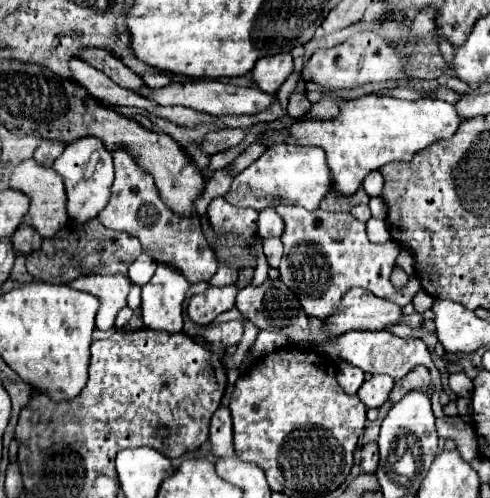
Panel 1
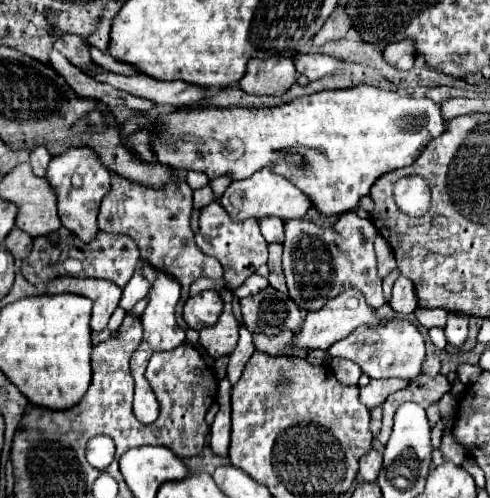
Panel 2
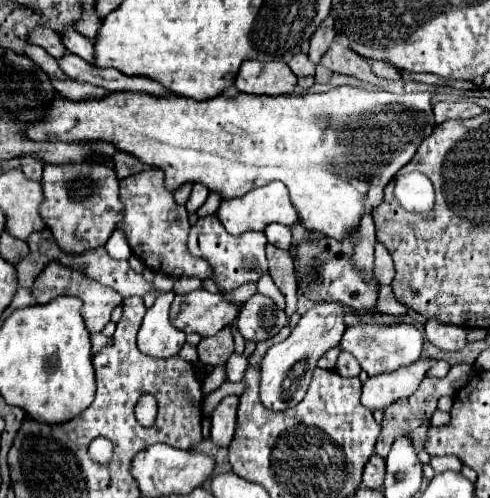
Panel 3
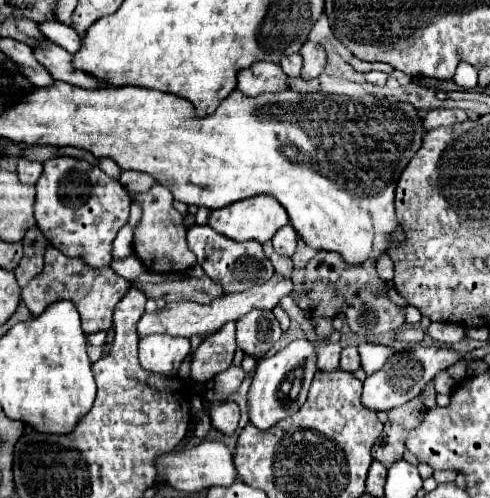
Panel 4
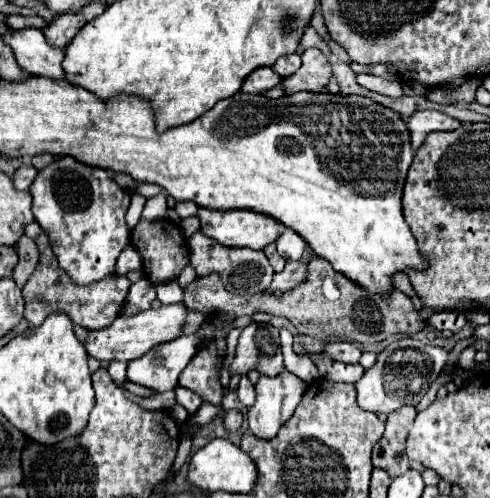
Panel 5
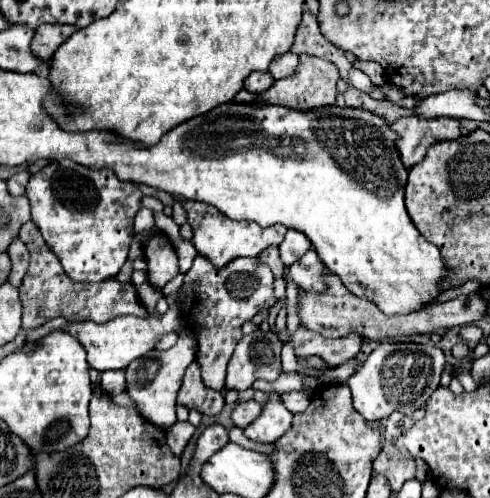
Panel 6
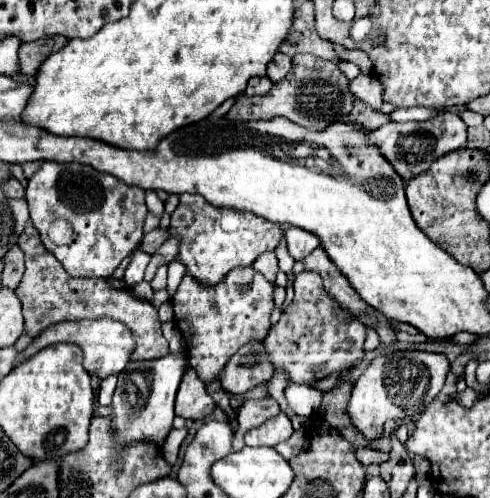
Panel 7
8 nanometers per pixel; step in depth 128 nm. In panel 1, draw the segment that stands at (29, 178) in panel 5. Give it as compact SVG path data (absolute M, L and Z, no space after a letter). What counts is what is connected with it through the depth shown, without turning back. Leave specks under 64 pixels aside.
M40 140L36 152L34 152L34 160L40 166L52 166L52 162L60 156L60 152L64 150L64 144L56 142L56 140Z

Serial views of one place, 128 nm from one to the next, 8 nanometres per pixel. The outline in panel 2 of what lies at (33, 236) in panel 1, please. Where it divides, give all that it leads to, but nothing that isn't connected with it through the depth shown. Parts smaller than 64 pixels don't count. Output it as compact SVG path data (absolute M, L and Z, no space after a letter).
M12 228L12 232L4 240L4 246L16 260L24 260L32 250L32 236L28 236L24 230Z

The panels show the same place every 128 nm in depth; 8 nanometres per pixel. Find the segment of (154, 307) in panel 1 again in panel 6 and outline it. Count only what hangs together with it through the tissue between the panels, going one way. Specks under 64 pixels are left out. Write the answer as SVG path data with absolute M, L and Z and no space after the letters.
M180 334L178 342L170 350L166 350L166 352L152 350L148 356L150 356L148 360L146 358L142 360L142 356L140 356L126 368L126 392L136 402L134 404L136 410L150 424L166 430L176 422L176 394L180 390L186 368L196 358L196 338L192 334Z

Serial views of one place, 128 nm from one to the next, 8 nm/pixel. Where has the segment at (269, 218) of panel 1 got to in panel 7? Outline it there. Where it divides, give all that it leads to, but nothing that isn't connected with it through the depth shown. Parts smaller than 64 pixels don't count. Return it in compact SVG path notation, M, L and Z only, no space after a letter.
M296 226L286 228L286 240L288 240L288 252L294 260L304 260L312 250L320 246L320 238L316 234Z

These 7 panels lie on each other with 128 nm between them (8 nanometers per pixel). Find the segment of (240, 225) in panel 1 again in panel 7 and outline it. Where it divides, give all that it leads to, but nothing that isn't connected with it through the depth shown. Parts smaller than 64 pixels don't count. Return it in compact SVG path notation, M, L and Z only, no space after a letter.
M234 268L216 288L202 288L190 276L184 276L172 306L174 322L188 346L188 364L206 384L220 376L224 364L244 344L264 340L270 330L270 312L274 308L274 284L268 284L254 268Z

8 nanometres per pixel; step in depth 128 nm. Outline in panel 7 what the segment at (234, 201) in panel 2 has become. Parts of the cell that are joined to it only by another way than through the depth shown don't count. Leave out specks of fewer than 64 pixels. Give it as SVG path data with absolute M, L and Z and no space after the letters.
M182 194L170 222L170 238L180 240L176 260L184 264L186 276L204 286L216 286L230 270L238 266L252 266L260 254L276 248L280 236L282 228L278 224L268 222L252 212L212 206L200 194Z

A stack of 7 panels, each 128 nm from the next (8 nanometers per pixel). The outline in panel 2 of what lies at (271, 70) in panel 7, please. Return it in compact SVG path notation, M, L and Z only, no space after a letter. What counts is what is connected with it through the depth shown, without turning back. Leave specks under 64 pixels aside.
M314 52L312 54L298 54L294 58L294 66L296 66L298 74L304 74L310 82L324 78L328 74L334 74L334 70L342 64L344 64L342 60L336 60L326 54L314 54Z

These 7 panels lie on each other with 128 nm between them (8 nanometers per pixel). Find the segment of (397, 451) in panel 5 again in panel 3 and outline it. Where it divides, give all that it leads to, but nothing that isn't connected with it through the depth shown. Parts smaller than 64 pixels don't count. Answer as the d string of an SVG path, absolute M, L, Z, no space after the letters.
M470 364L452 366L452 370L450 370L450 374L448 374L446 378L430 378L430 376L426 376L426 378L422 380L422 384L418 386L418 390L416 390L410 398L404 398L404 400L400 400L400 402L388 406L388 408L384 410L382 432L380 432L378 442L376 442L376 454L382 456L382 458L386 458L388 452L390 452L390 448L392 448L392 444L394 444L394 440L396 440L398 436L410 434L410 432L416 430L418 426L430 422L430 416L432 416L432 412L436 410L436 402L438 402L438 398L444 396L444 394L454 396L454 394L458 392L458 388L460 388L460 380L462 380L462 386L464 386L464 384L470 382L472 374L474 374L474 368L472 368Z

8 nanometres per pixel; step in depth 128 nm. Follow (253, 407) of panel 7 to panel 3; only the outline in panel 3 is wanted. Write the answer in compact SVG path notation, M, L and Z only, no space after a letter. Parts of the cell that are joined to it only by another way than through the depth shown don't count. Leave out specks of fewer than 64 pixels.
M226 396L216 410L212 412L212 442L218 446L228 446L234 438L236 430L236 410L238 410L238 396Z

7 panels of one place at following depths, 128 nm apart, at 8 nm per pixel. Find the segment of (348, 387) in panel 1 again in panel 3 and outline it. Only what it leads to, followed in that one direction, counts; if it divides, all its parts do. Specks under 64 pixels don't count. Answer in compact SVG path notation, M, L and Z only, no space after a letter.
M340 352L338 362L336 362L336 372L338 372L340 376L352 378L352 376L358 376L360 370L362 370L362 368L360 368L358 360L356 360L352 354L348 354L348 352Z

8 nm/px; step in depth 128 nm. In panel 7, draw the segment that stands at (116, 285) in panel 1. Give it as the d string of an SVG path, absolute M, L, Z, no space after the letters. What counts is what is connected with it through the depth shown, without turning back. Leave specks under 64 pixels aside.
M30 222L26 232L18 238L18 246L26 254L26 272L20 286L16 288L16 296L22 302L28 336L38 336L44 328L64 320L112 318L126 324L134 338L142 338L142 352L132 352L130 360L156 360L168 354L168 342L162 336L158 310L150 302L138 300L128 290L114 290L102 278L66 278L66 270L56 260L56 256L44 248L36 228Z

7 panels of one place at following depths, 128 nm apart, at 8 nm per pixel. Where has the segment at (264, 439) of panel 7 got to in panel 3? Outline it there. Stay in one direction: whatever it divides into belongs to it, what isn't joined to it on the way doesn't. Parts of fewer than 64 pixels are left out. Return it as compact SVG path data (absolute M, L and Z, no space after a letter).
M340 302L316 304L300 318L298 326L292 330L292 334L284 342L274 344L266 352L260 364L260 402L264 404L264 408L274 412L284 412L288 408L294 408L304 398L310 386L316 362L320 360L322 354L338 346L342 340L342 334L346 330L344 312L346 312L346 306Z

